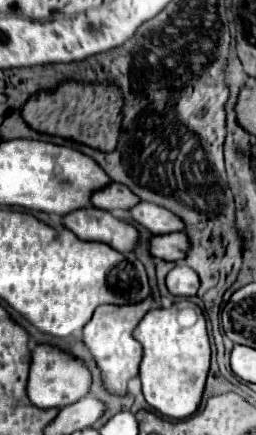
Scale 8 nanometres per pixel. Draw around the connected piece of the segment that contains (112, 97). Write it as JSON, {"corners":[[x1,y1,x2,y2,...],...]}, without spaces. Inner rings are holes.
{"corners":[[65,82,55,92,39,92,23,106,25,122,49,136,59,136,65,140,73,140,85,144,89,148,97,148,103,152,111,152,117,144,119,124,121,124,121,98,113,86,89,86,79,82]]}

